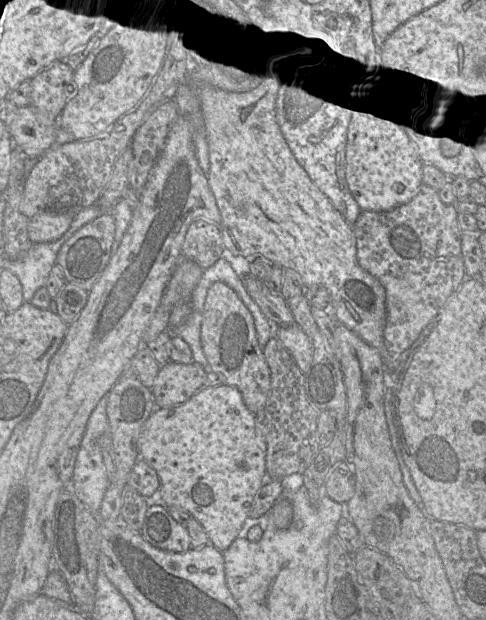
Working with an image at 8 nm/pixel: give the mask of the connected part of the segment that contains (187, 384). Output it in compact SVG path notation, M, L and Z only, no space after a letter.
M169 361L160 367L151 388L154 407L182 404L204 387L207 368L192 362L181 364Z

